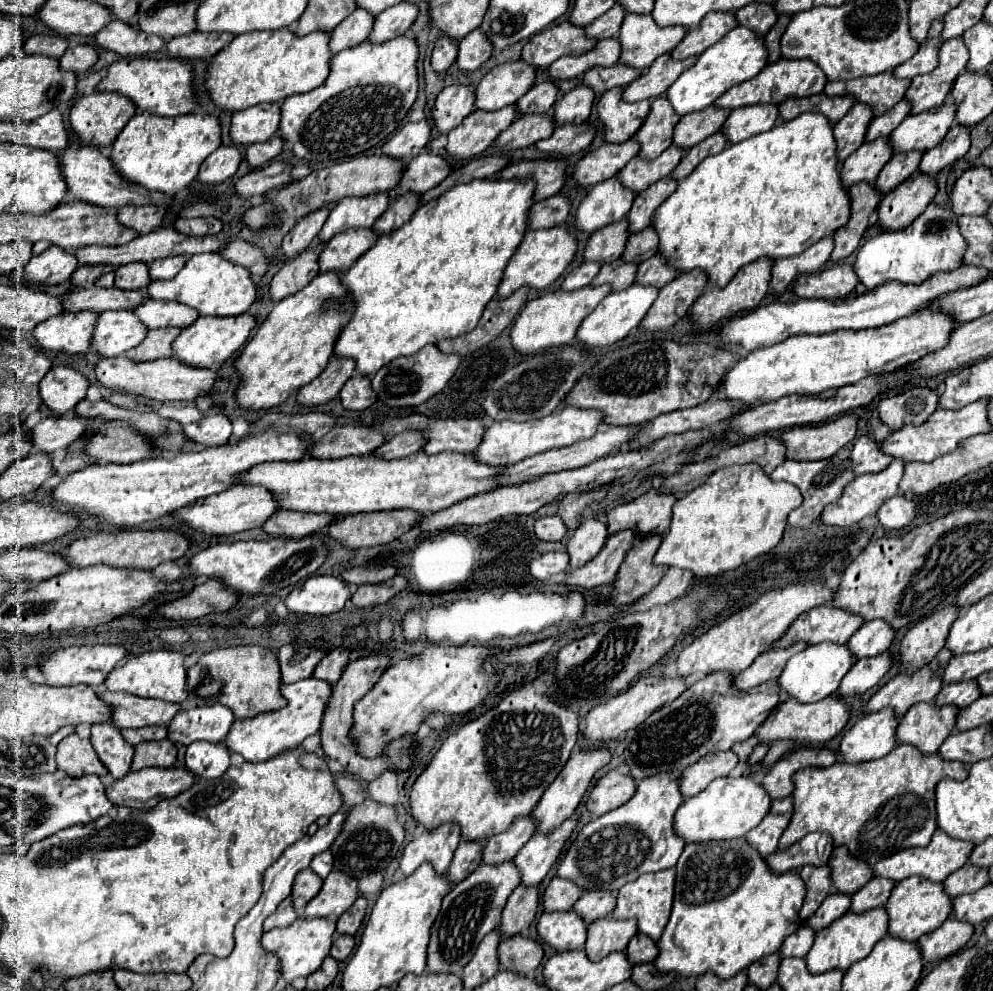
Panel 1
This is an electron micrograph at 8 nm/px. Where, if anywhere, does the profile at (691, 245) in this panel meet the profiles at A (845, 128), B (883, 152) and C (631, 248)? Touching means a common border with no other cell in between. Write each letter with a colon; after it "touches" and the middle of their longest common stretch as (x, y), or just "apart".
A: touches (835, 144)
B: touches (840, 179)
C: touches (657, 238)

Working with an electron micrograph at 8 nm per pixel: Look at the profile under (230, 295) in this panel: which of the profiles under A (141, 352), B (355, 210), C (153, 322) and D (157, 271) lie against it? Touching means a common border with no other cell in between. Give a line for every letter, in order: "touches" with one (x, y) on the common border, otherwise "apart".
A: apart
B: apart
C: touches (176, 302)
D: touches (173, 276)

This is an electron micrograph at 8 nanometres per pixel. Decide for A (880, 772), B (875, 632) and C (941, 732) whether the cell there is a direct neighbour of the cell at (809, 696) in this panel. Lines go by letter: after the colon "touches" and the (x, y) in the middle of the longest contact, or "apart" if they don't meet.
A: apart
B: touches (850, 652)
C: apart

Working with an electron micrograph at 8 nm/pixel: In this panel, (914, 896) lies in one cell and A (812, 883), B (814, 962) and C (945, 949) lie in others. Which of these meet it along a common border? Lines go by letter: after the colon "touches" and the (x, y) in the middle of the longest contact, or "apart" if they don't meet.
A: apart
B: touches (887, 919)
C: touches (934, 929)

